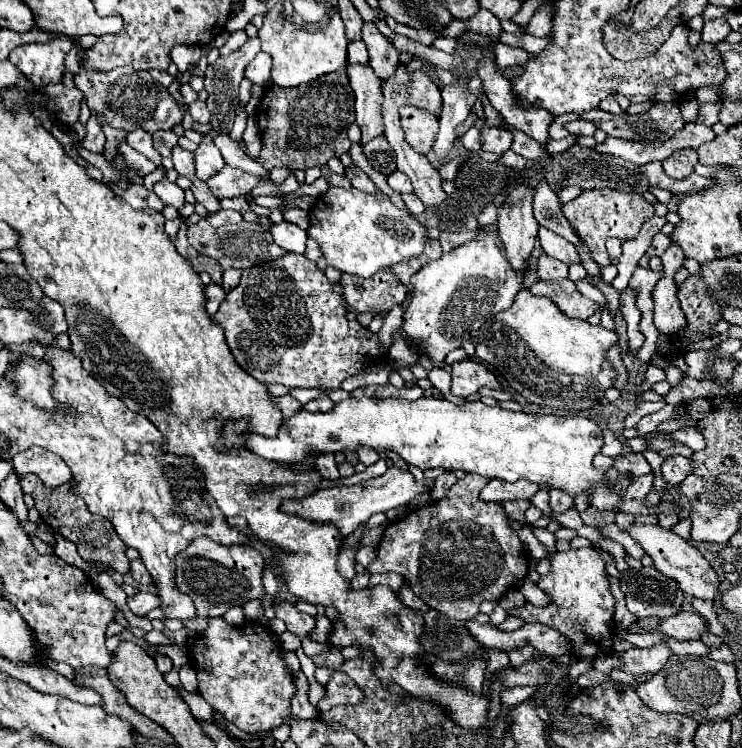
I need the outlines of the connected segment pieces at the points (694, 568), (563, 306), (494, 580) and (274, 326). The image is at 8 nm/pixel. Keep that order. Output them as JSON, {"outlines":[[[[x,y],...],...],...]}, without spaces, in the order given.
{"outlines":[[[[634,524],[628,534],[638,544],[644,546],[648,556],[652,556],[656,570],[660,570],[664,576],[676,580],[680,590],[684,590],[686,594],[690,594],[694,598],[702,598],[702,600],[714,600],[720,594],[718,574],[714,572],[710,562],[694,546],[690,546],[682,536],[674,534],[672,530],[664,530],[660,526],[640,526],[640,524]]],[[[562,278],[562,280],[552,280],[552,282],[536,282],[530,288],[532,294],[538,296],[548,296],[566,316],[570,318],[580,318],[586,320],[588,316],[592,316],[600,304],[582,296],[576,288],[576,284],[570,278]]],[[[466,474],[440,502],[392,522],[382,534],[378,556],[368,572],[402,574],[430,608],[456,620],[472,620],[480,614],[484,600],[500,600],[504,592],[516,588],[528,574],[528,552],[510,528],[502,504],[480,500],[478,494],[488,480],[480,474]]],[[[284,254],[274,262],[264,262],[244,270],[240,284],[226,294],[214,320],[224,328],[224,336],[236,362],[264,384],[280,382],[288,388],[338,390],[346,378],[378,363],[382,356],[386,356],[384,352],[390,350],[390,346],[380,344],[380,336],[368,326],[346,318],[342,294],[334,292],[334,284],[304,254]]]]}

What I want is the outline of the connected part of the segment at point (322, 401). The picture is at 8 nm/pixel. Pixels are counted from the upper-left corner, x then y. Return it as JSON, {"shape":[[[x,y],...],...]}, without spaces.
{"shape":[[[322,396],[322,398],[316,398],[308,404],[304,404],[304,410],[308,410],[308,412],[328,412],[332,408],[334,408],[334,402],[328,396]]]}

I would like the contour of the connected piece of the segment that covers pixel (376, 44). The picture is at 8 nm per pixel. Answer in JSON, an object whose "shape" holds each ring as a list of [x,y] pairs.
{"shape":[[[364,22],[362,40],[366,42],[366,48],[370,54],[370,66],[374,68],[374,72],[380,76],[380,80],[390,78],[396,66],[400,64],[394,44],[378,30],[374,22]]]}

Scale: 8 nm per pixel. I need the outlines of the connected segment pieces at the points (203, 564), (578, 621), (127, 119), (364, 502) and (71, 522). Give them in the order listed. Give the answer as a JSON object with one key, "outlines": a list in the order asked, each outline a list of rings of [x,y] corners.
{"outlines":[[[[200,536],[194,542],[190,542],[184,548],[184,552],[176,554],[174,566],[176,566],[174,572],[176,588],[194,600],[200,618],[222,616],[232,606],[242,606],[244,602],[262,596],[264,558],[252,546],[242,544],[224,546],[212,538]]],[[[588,546],[578,550],[566,550],[558,552],[552,558],[552,570],[548,576],[544,576],[538,586],[550,594],[552,602],[544,608],[534,608],[532,604],[526,604],[526,608],[512,612],[526,622],[542,622],[548,624],[562,634],[568,636],[568,640],[574,644],[572,652],[580,658],[600,658],[604,652],[610,652],[612,640],[614,640],[614,628],[612,628],[612,616],[614,616],[614,596],[610,594],[608,582],[606,582],[606,566],[602,560],[602,554]]],[[[78,48],[80,72],[74,76],[74,84],[84,92],[90,110],[96,110],[100,120],[110,122],[112,128],[120,128],[128,132],[136,128],[144,128],[150,134],[154,134],[156,130],[172,130],[176,124],[182,124],[182,118],[186,114],[184,106],[176,102],[176,98],[168,92],[166,86],[150,80],[148,72],[128,70],[128,66],[116,68],[110,72],[86,70],[84,54],[86,54],[86,48]]],[[[388,468],[386,474],[382,474],[378,478],[370,478],[366,482],[360,482],[360,484],[354,484],[354,486],[330,486],[330,488],[318,490],[312,496],[302,498],[302,500],[286,500],[282,508],[284,508],[284,512],[300,514],[308,520],[332,522],[332,524],[338,526],[340,538],[346,538],[348,534],[352,534],[358,528],[358,524],[366,522],[374,512],[386,512],[390,508],[404,506],[412,498],[418,498],[420,494],[424,494],[428,490],[430,488],[426,484],[416,482],[414,476],[408,470]]],[[[34,474],[24,476],[24,480],[20,482],[24,494],[32,494],[32,498],[36,500],[36,508],[42,516],[42,520],[58,534],[62,534],[66,540],[74,542],[78,548],[78,554],[84,560],[100,560],[110,564],[114,570],[128,574],[130,572],[130,560],[126,558],[126,546],[120,540],[120,536],[116,534],[112,522],[108,522],[104,516],[98,514],[90,514],[90,510],[84,506],[82,498],[76,498],[76,494],[72,494],[74,484],[66,482],[64,486],[56,486],[56,488],[48,488],[40,482],[40,478],[36,478]]]]}

